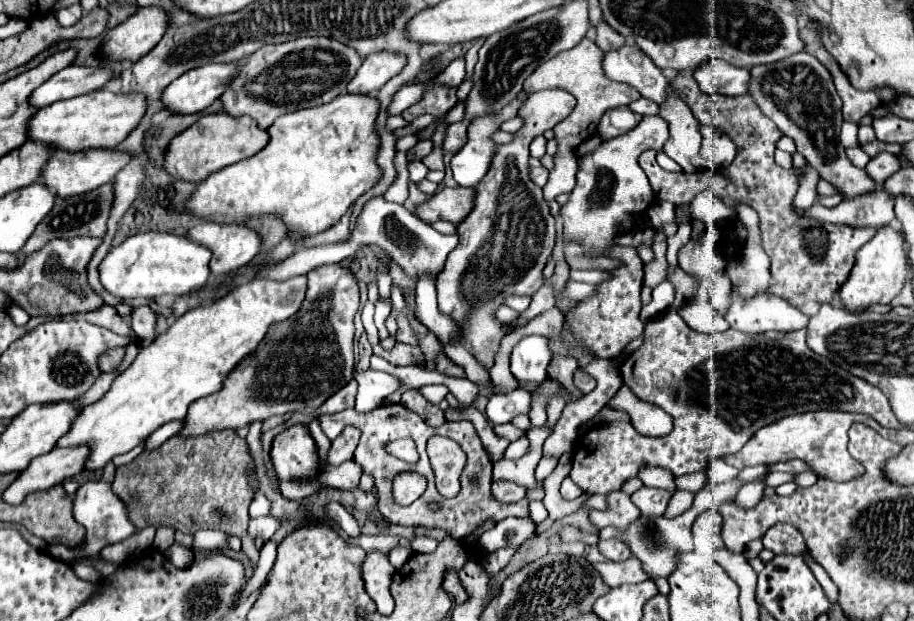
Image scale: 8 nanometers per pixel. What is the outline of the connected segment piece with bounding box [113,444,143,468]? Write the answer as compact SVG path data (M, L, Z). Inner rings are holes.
M139 444L137 448L133 448L131 452L127 452L127 454L121 454L121 456L115 456L113 458L113 464L115 464L115 468L119 468L119 466L123 466L123 464L129 464L129 462L133 462L139 454L143 452L143 444Z

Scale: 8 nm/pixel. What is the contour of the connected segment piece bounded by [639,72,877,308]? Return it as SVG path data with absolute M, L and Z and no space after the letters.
M689 72L677 74L671 80L671 84L679 92L679 96L689 104L695 116L711 116L709 124L729 134L733 142L739 146L739 150L729 168L723 168L717 172L705 172L705 174L665 172L655 162L657 152L645 150L639 156L639 166L647 174L655 197L678 205L690 203L699 192L711 188L725 202L725 206L735 212L731 222L723 226L729 240L729 244L725 246L725 254L729 258L737 256L737 242L747 240L747 228L737 218L737 206L739 204L751 206L759 214L763 248L767 250L767 256L771 258L771 286L767 288L767 294L783 298L795 308L801 308L805 302L819 302L819 304L831 302L835 292L847 280L855 264L857 250L863 244L867 244L877 230L851 228L851 226L811 220L793 206L793 198L799 186L797 170L795 168L785 170L775 164L773 150L775 150L775 142L781 138L781 132L759 110L759 106L749 94L747 96L711 96L703 92L699 84L695 84L695 78Z

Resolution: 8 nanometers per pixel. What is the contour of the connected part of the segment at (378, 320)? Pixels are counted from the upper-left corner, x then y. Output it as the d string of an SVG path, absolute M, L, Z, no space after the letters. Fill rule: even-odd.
M379 298L377 304L375 304L375 326L379 328L379 338L381 338L381 340L389 336L389 332L387 332L387 328L385 328L385 318L389 316L389 312L391 312L391 304Z

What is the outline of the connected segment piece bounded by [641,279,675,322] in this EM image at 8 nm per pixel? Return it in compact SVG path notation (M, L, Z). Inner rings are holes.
M666 279L665 282L661 282L657 288L653 288L653 298L651 298L651 302L641 308L641 320L647 322L647 320L655 318L661 310L671 308L674 298L675 288L673 284Z

